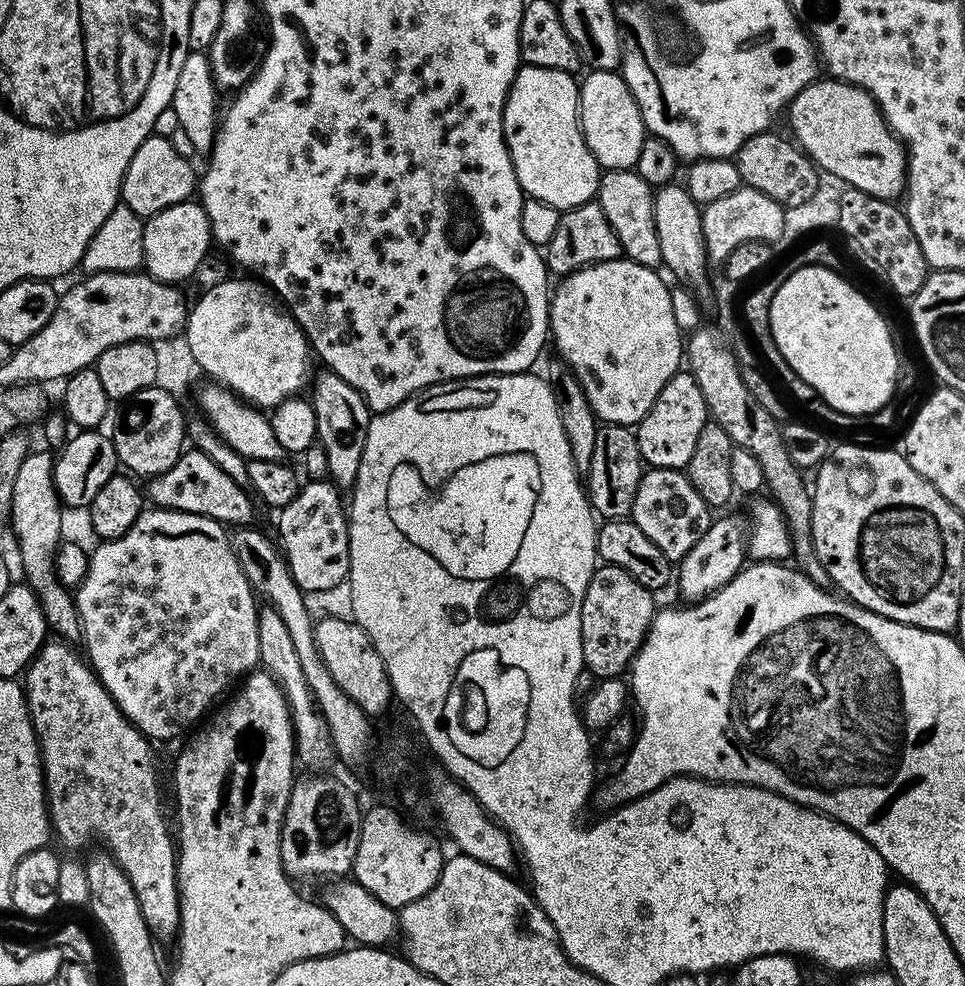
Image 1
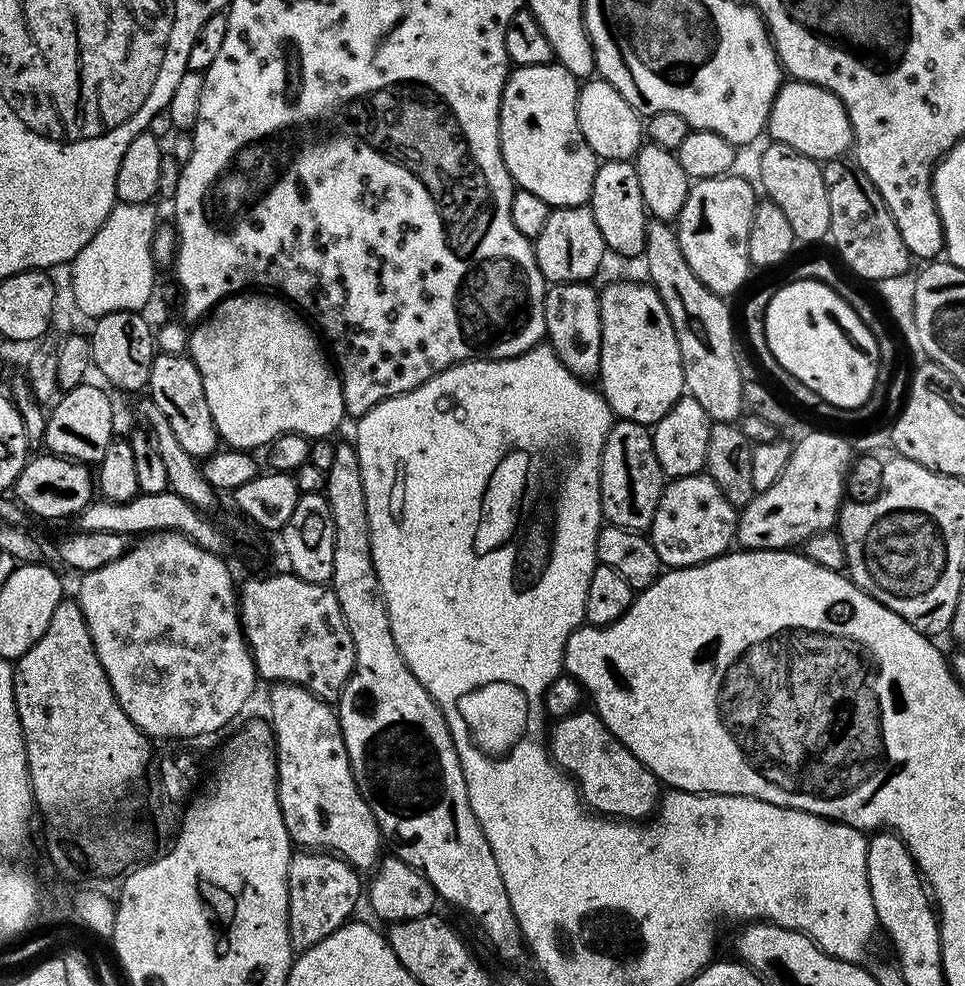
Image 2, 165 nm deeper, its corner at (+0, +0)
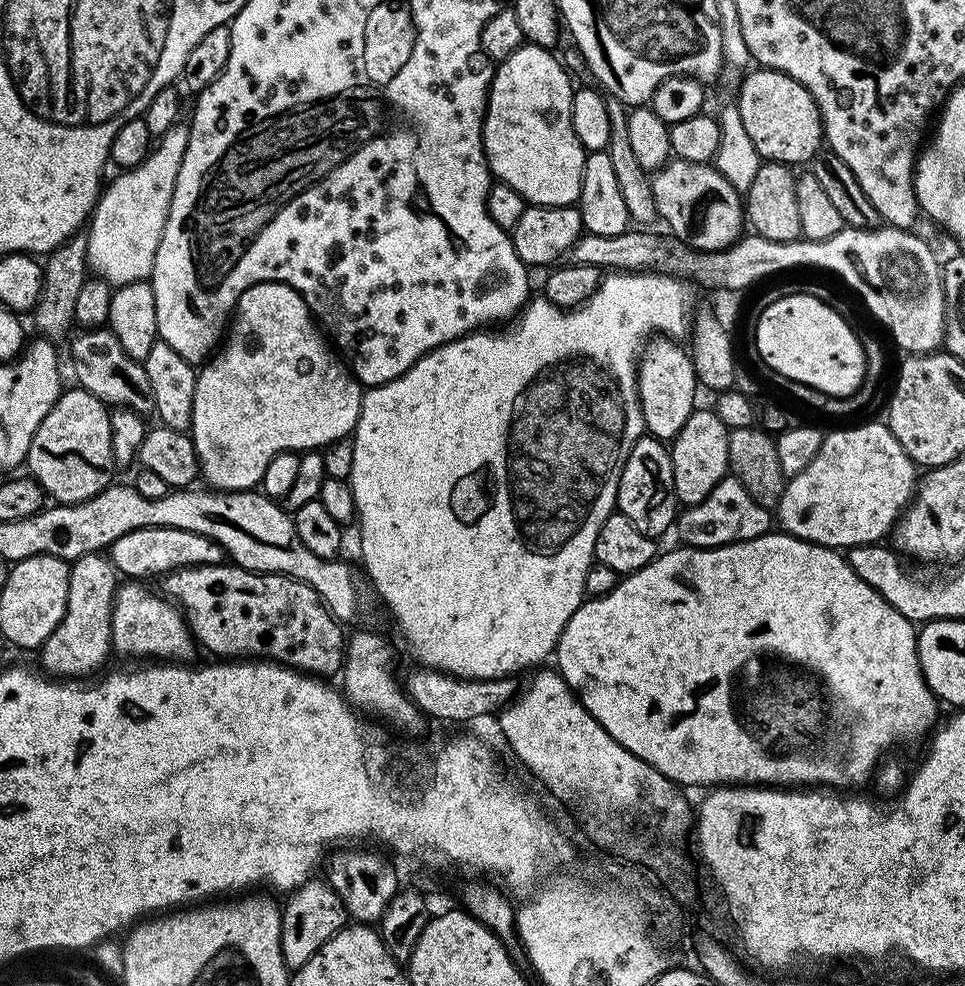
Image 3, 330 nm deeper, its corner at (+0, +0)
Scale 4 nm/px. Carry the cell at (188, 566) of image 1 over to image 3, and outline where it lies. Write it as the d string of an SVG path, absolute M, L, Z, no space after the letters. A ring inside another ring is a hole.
M124 582L117 587L116 590L116 601L114 602L114 606L112 607L112 651L118 657L120 656L148 656L149 661L152 662L192 662L197 659L196 652L198 653L198 645L196 643L195 638L192 636L192 632L188 629L188 624L184 620L184 613L180 611L179 608L176 607L175 604L172 603L171 600L165 598L163 595L157 594L155 596L154 593L151 592L148 588L143 588L143 583L140 582Z

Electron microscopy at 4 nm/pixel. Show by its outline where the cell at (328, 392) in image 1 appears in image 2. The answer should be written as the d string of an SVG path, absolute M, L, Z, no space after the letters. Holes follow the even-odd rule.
M337 443L333 447L323 493L330 502L330 514L334 514L334 574L330 587L338 598L338 606L342 606L342 618L346 618L350 638L354 638L356 665L340 695L338 715L358 790L378 822L381 837L396 847L393 848L396 857L417 868L432 883L443 903L445 900L472 916L481 934L488 939L489 946L506 963L520 964L529 959L530 953L520 935L518 918L510 906L506 882L502 882L502 870L498 870L498 862L494 862L494 850L490 850L490 842L486 842L486 834L482 834L482 826L478 818L474 818L474 810L470 810L466 778L462 774L462 762L458 758L450 726L434 698L430 698L426 686L422 686L422 682L414 678L410 666L406 666L406 658L398 654L394 634L390 634L390 618L378 574L374 570L362 470L351 443Z

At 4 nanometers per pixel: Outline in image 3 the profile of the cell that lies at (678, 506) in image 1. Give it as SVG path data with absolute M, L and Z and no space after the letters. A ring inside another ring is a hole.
M729 474L720 479L718 486L714 486L714 490L710 490L702 502L687 505L679 513L674 528L680 531L681 545L689 548L721 548L727 544L736 544L739 540L765 536L773 524L773 513L758 506L758 502L750 498L746 486L742 486L736 476Z

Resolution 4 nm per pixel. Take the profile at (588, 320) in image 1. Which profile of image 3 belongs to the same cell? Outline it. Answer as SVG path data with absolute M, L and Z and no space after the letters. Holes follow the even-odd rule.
M657 335L645 343L639 357L636 370L636 389L640 395L640 409L644 415L644 427L656 439L665 442L675 440L686 418L697 407L696 368L691 355L679 348L675 339Z

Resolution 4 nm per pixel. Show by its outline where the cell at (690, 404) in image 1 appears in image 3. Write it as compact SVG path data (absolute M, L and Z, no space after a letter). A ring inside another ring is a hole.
M693 410L686 418L686 426L671 441L672 465L674 466L674 490L681 505L697 504L718 486L723 476L729 475L728 433L730 431L715 410Z

